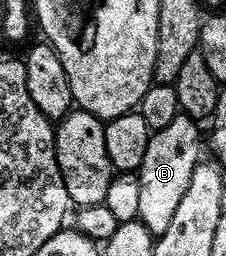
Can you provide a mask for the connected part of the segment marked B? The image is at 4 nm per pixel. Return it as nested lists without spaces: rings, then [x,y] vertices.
[[[181,112],[176,115],[166,128],[155,131],[149,137],[146,144],[146,156],[142,156],[142,164],[139,168],[140,189],[138,203],[138,220],[154,236],[166,232],[170,219],[174,217],[174,211],[190,184],[190,176],[194,172],[196,163],[201,161],[200,154],[200,130],[197,119],[189,118]]]

